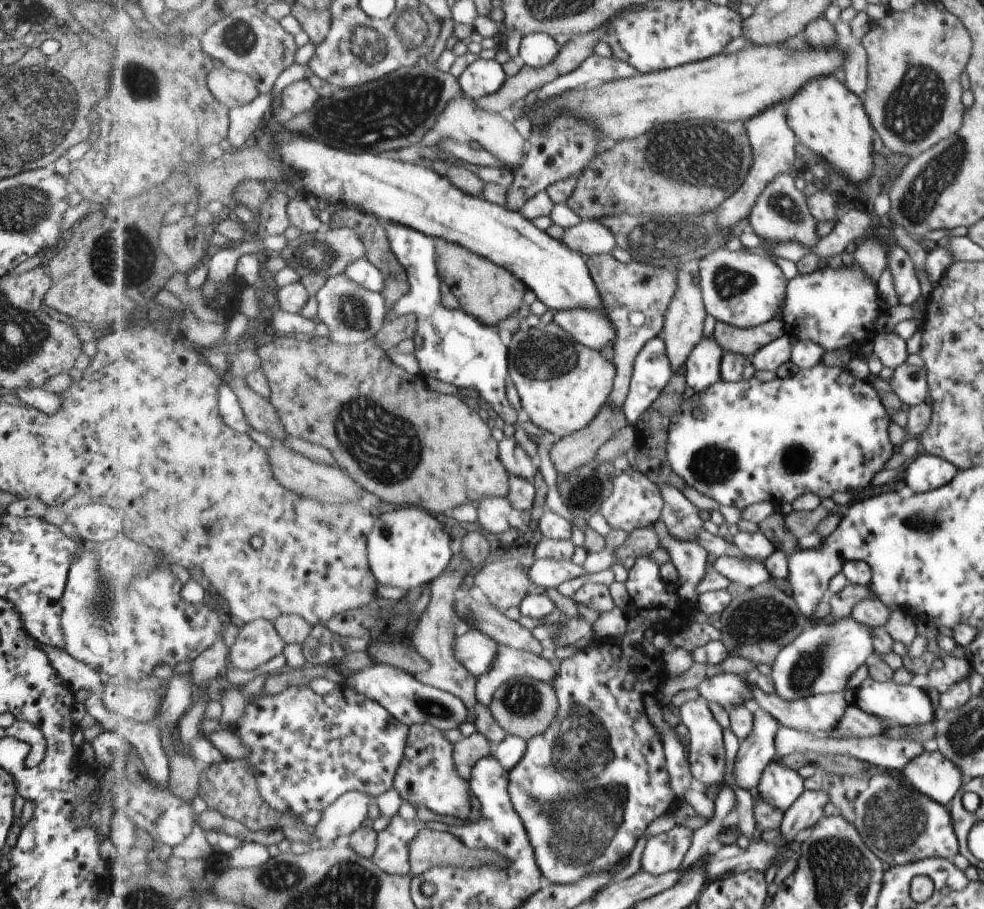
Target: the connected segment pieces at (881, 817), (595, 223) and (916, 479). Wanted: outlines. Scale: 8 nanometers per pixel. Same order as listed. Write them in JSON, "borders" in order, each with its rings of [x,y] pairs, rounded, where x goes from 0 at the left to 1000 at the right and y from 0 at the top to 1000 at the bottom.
{"borders":[[[[901,849],[886,854],[881,867],[871,873],[866,887],[869,894],[869,901],[866,904],[868,910],[872,912],[880,932],[902,954],[928,949],[942,943],[961,945],[974,939],[973,916],[970,914],[968,899],[965,897],[964,888],[946,880],[933,868],[918,862],[914,856]]],[[[591,241],[590,246],[573,254],[570,265],[595,284],[622,278],[627,268],[625,259],[607,241]]],[[[935,496],[930,504],[921,508],[915,526],[928,542],[941,542],[964,531],[974,518],[965,507]]]]}

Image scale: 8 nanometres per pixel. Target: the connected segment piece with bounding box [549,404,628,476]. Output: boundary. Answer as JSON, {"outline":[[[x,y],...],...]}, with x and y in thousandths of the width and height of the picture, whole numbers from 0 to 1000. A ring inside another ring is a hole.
{"outline":[[[617,444],[599,469],[563,488],[558,502],[564,517],[577,524],[583,517],[607,506],[610,493],[637,468],[635,452]]]}

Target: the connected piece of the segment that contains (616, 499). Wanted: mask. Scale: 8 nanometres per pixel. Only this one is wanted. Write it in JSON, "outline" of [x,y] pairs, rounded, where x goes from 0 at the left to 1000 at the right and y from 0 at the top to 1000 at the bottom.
{"outline":[[[637,516],[624,528],[621,546],[613,553],[611,567],[617,572],[621,581],[635,583],[639,586],[645,582],[661,580],[673,570],[675,548],[673,538],[649,519]]]}

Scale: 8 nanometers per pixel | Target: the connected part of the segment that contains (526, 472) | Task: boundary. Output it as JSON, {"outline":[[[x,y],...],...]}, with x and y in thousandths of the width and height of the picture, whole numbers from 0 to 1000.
{"outline":[[[523,481],[511,482],[508,485],[508,503],[519,523],[542,530],[546,515],[540,506],[540,501],[523,484]]]}

